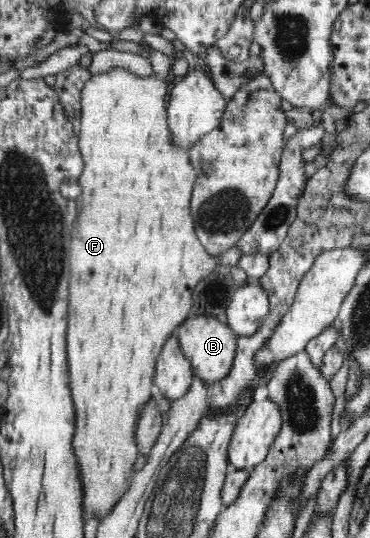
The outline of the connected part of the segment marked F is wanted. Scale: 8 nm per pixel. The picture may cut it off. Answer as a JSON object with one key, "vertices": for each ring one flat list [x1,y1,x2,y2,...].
{"vertices":[[116,66,105,72,92,74,84,84,81,91,82,112,80,134,77,137,79,152,81,153,84,167,79,175,81,194,75,199,78,215,71,235,69,245,69,307,67,322,67,361,70,381,70,391,74,402,76,425,73,438,73,447,78,460,80,480,82,480,82,513,88,517,97,515,103,520,109,511,112,511,115,502,128,489,131,475,134,473,132,466,139,454,136,448,136,422,139,409,143,403,155,394,154,377,156,375,156,361,162,352,166,341,173,335,174,329,184,323,188,314,194,310,193,300,196,287,204,278,218,267,216,256,210,255,195,234,193,217,191,214,191,197,198,170,190,162,190,154,186,148,178,147,172,142,172,132,168,128,167,108,165,107,166,95,169,94,168,84,165,80,151,76,138,76,128,70]]}

